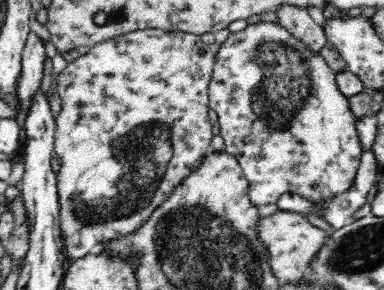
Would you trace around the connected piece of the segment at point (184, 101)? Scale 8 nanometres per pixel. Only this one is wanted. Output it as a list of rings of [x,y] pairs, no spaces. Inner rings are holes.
[[[134,30],[89,47],[86,54],[57,74],[54,89],[62,99],[54,135],[54,151],[60,164],[55,174],[60,205],[58,227],[68,263],[118,237],[135,233],[212,152],[209,86],[216,55],[197,34]]]

